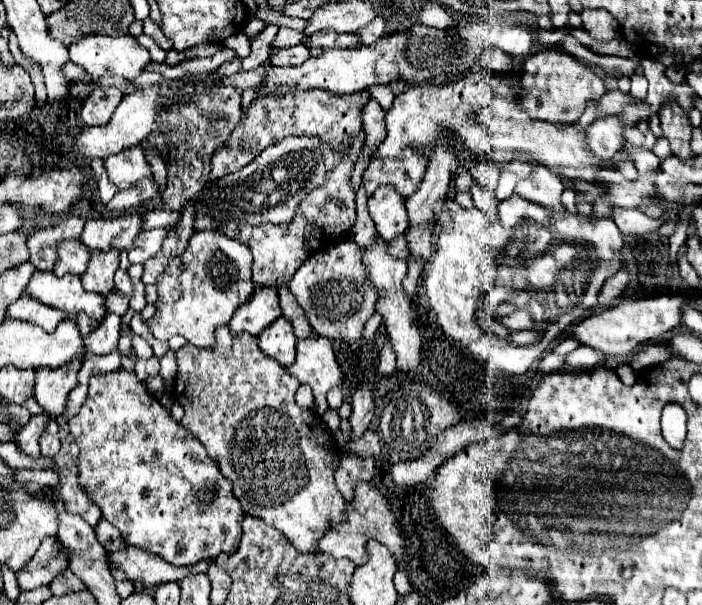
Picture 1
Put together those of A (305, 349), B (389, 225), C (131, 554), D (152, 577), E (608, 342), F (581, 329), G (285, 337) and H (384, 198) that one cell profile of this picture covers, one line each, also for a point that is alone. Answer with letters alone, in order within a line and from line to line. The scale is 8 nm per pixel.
A
B H
C D
E F
G

